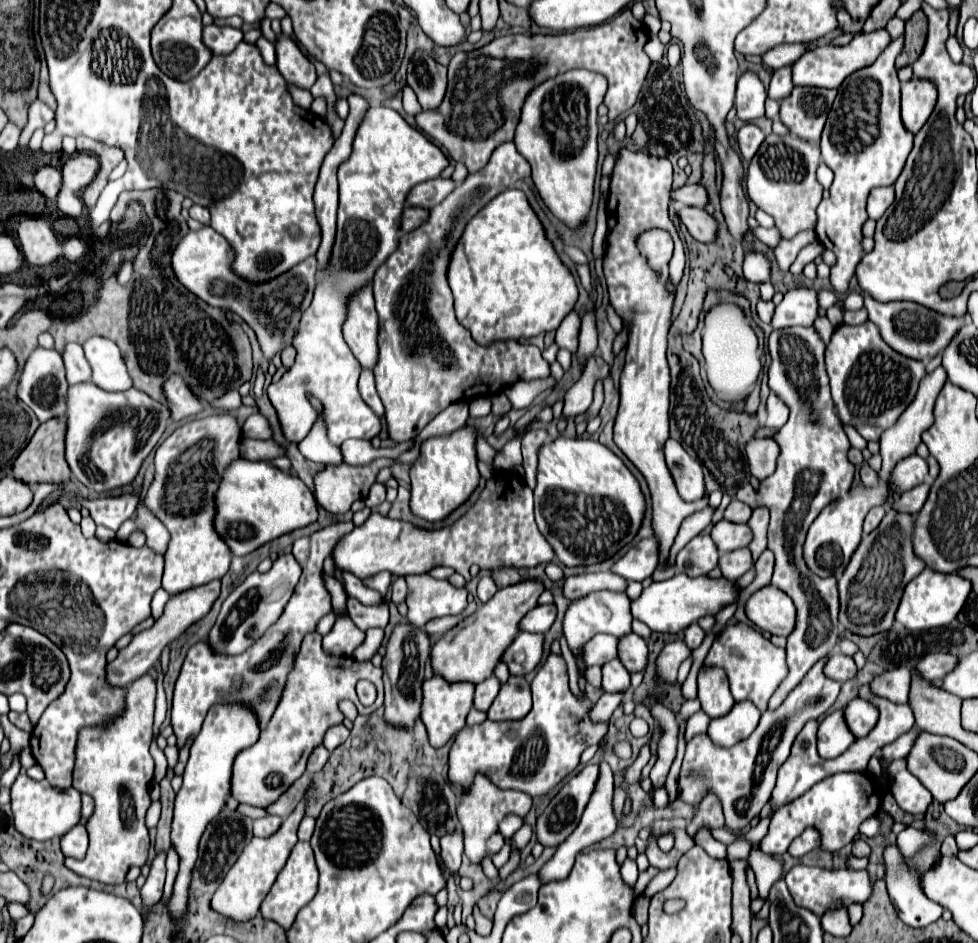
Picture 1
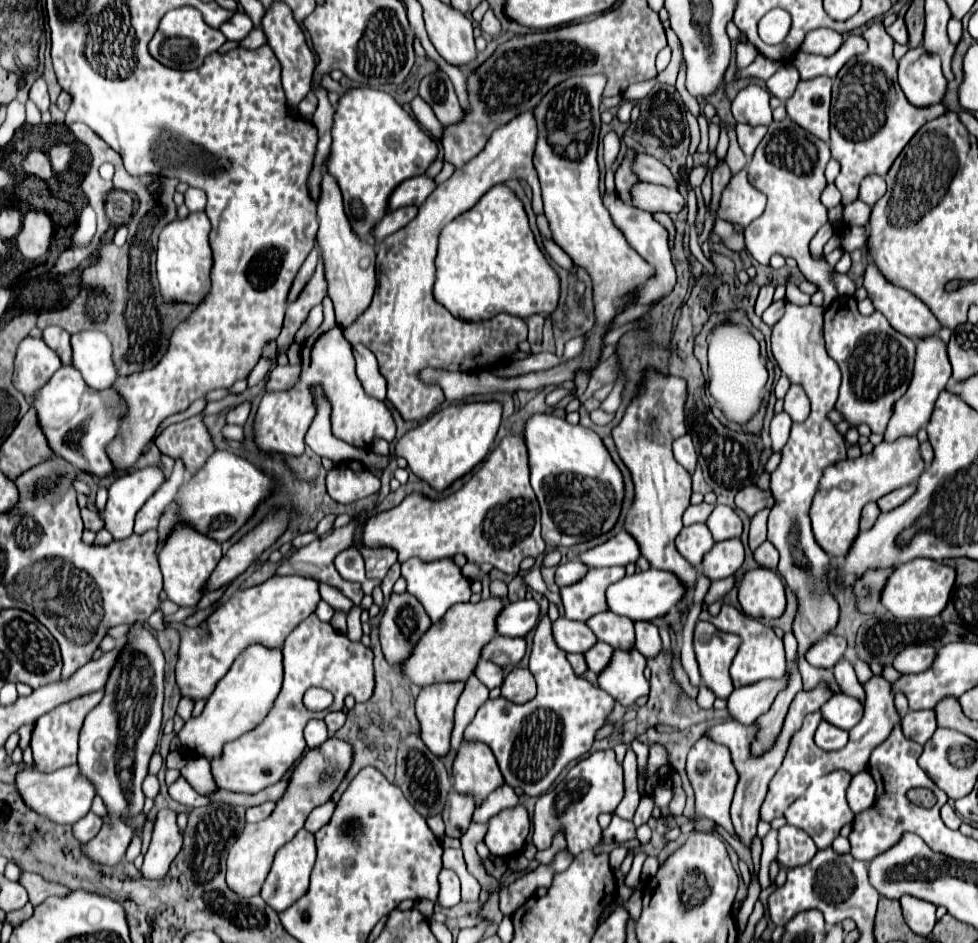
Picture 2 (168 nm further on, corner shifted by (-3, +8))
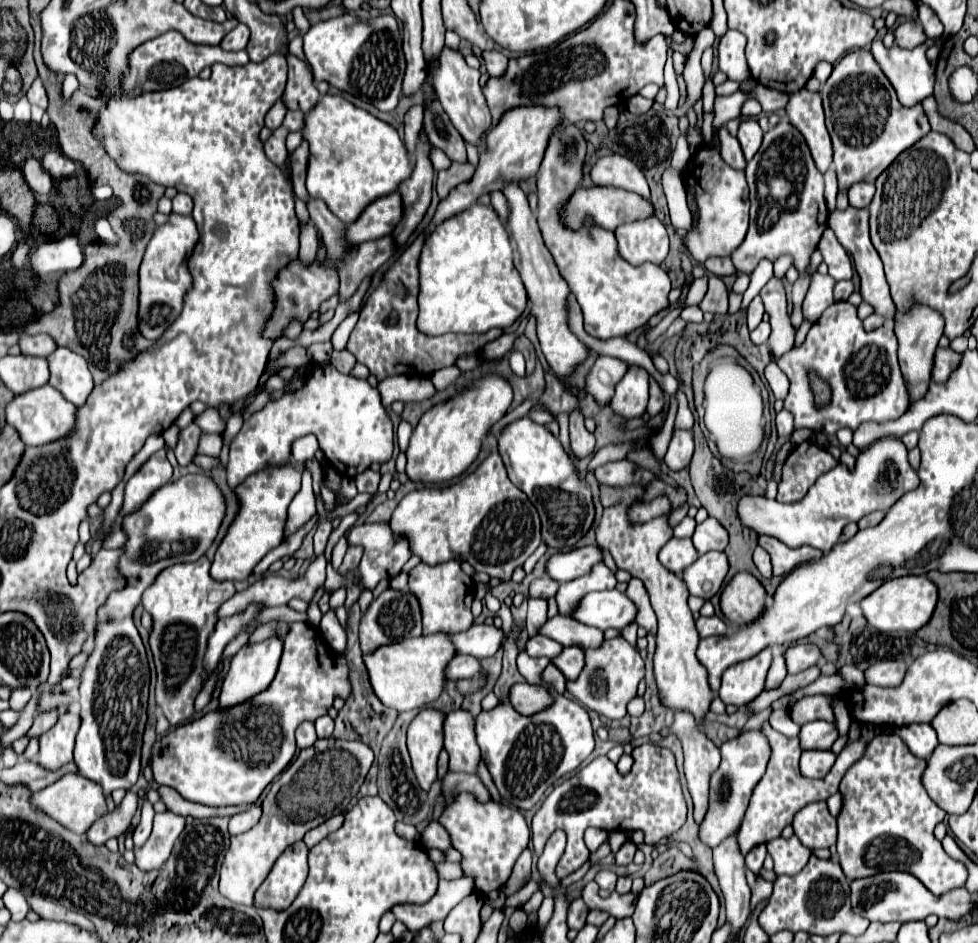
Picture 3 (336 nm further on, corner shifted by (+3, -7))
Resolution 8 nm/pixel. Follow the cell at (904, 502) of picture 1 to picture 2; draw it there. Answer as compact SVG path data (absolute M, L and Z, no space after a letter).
M909 484L909 486L903 486L903 488L899 488L899 490L895 490L895 492L887 494L887 496L883 496L881 500L877 500L881 512L891 512L891 510L895 510L899 504L907 502L907 498L913 496L915 488L917 488L915 484Z

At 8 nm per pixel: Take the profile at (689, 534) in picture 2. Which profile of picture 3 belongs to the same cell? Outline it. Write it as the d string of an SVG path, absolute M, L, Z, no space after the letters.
M671 537L659 551L659 561L675 575L681 575L681 571L685 567L689 567L689 563L693 563L693 559L697 559L697 551L691 543L691 539L677 539Z

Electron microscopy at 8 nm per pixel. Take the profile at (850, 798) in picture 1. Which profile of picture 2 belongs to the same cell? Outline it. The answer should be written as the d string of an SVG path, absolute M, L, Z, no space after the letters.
M831 772L827 776L821 776L819 780L813 780L811 786L807 788L807 792L801 798L797 798L785 810L787 824L805 830L813 838L813 842L819 850L829 848L831 842L839 836L841 828L855 818L855 814L853 814L853 810L849 808L849 802L847 802L847 788L851 784L851 778L853 776L849 772Z

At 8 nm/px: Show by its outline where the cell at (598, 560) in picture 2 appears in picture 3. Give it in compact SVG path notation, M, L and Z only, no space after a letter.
M589 545L589 547L579 547L567 553L561 551L551 555L549 561L545 563L545 571L557 583L565 583L589 573L591 567L599 561L603 561L601 551L595 545Z

